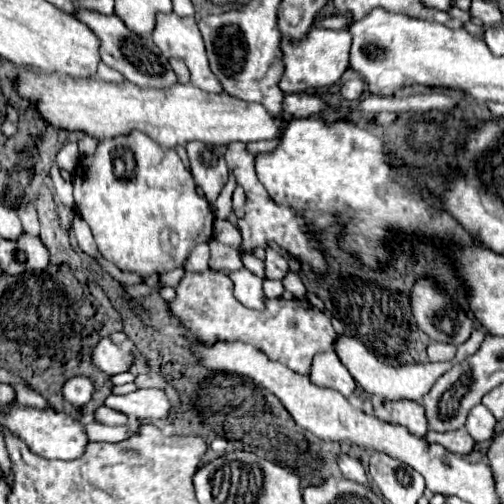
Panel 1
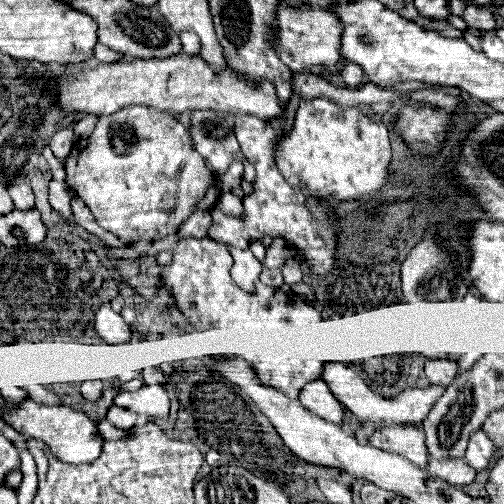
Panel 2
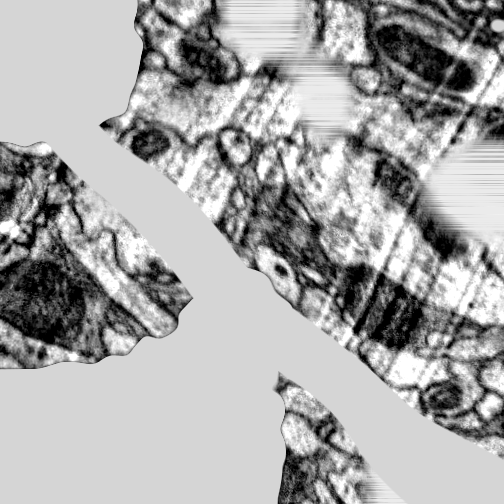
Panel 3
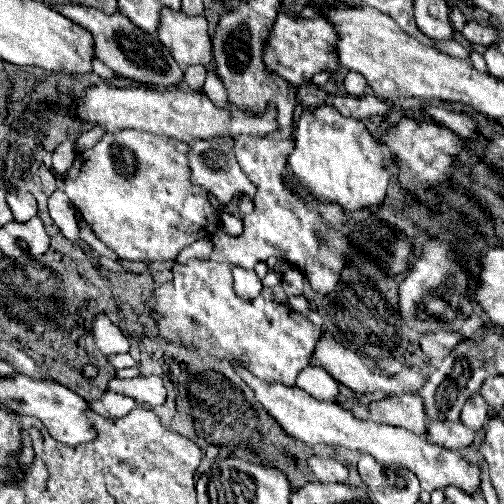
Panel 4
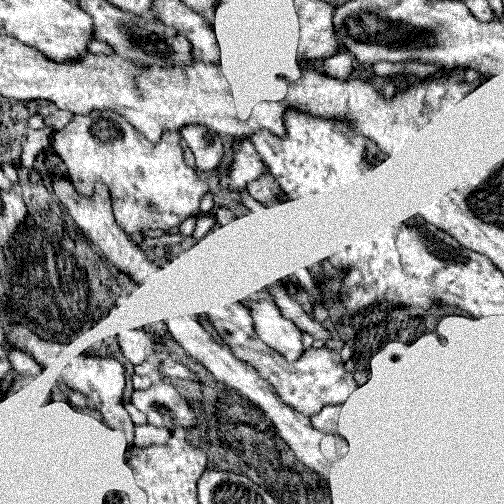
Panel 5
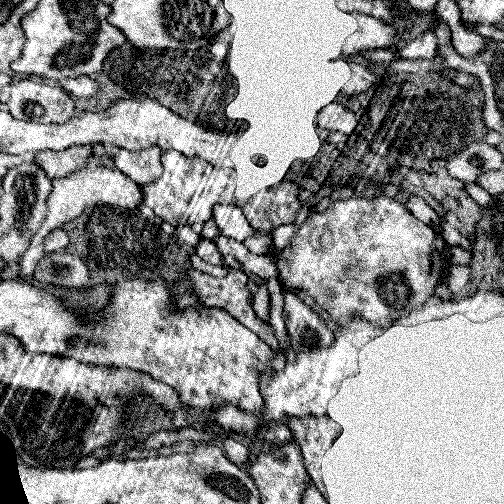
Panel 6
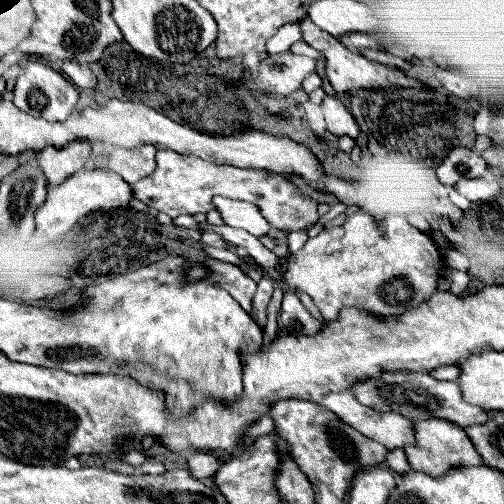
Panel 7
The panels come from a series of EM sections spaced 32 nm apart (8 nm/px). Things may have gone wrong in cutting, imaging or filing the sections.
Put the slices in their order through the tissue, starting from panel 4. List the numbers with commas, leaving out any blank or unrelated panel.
4, 2, 1, 6, 7, 5, 3

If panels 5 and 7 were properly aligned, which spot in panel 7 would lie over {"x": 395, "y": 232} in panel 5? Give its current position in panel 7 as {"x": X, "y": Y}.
{"x": 142, "y": 340}

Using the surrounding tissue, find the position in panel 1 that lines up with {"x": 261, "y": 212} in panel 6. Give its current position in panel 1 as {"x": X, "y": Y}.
{"x": 218, "y": 292}

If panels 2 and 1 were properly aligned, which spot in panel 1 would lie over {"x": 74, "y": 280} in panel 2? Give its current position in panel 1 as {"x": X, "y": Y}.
{"x": 72, "y": 310}

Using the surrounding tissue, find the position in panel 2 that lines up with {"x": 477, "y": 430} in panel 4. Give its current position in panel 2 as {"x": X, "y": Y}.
{"x": 481, "y": 466}

